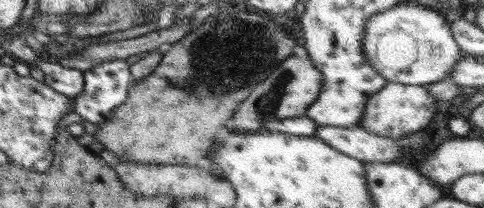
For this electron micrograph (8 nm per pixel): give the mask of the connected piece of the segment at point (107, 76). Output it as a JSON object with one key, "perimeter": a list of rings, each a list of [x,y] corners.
{"perimeter":[[[109,60],[103,62],[84,73],[84,86],[82,92],[73,97],[75,100],[71,104],[72,114],[79,114],[88,122],[98,124],[107,121],[114,108],[120,106],[127,97],[128,87],[132,84],[133,78],[126,61]]]}

